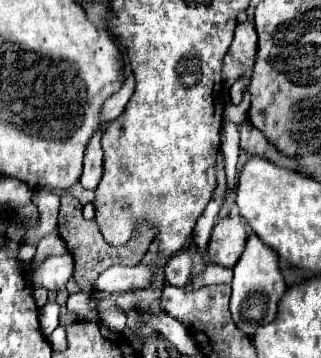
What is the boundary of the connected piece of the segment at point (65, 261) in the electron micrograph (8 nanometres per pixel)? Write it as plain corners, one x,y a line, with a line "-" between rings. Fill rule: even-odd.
69,252
61,256
49,256
45,262
33,268
33,286
43,286
47,290
65,290
69,278
73,276
73,258

